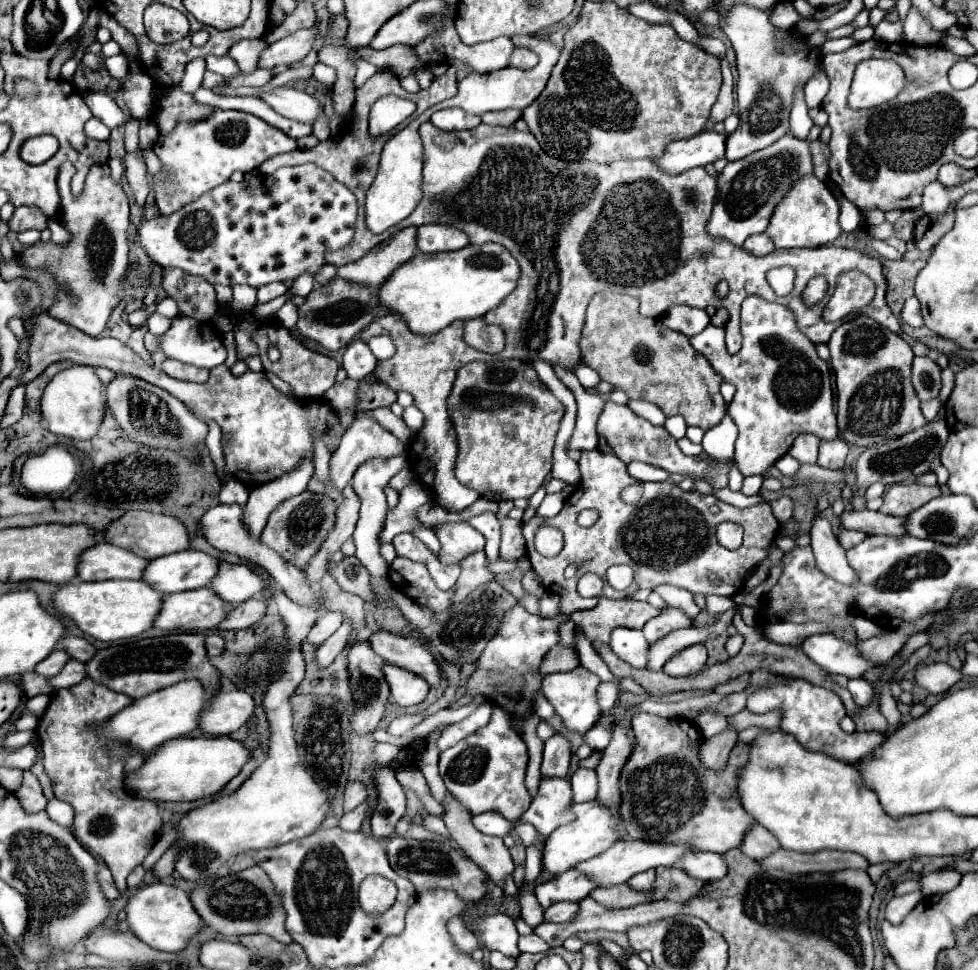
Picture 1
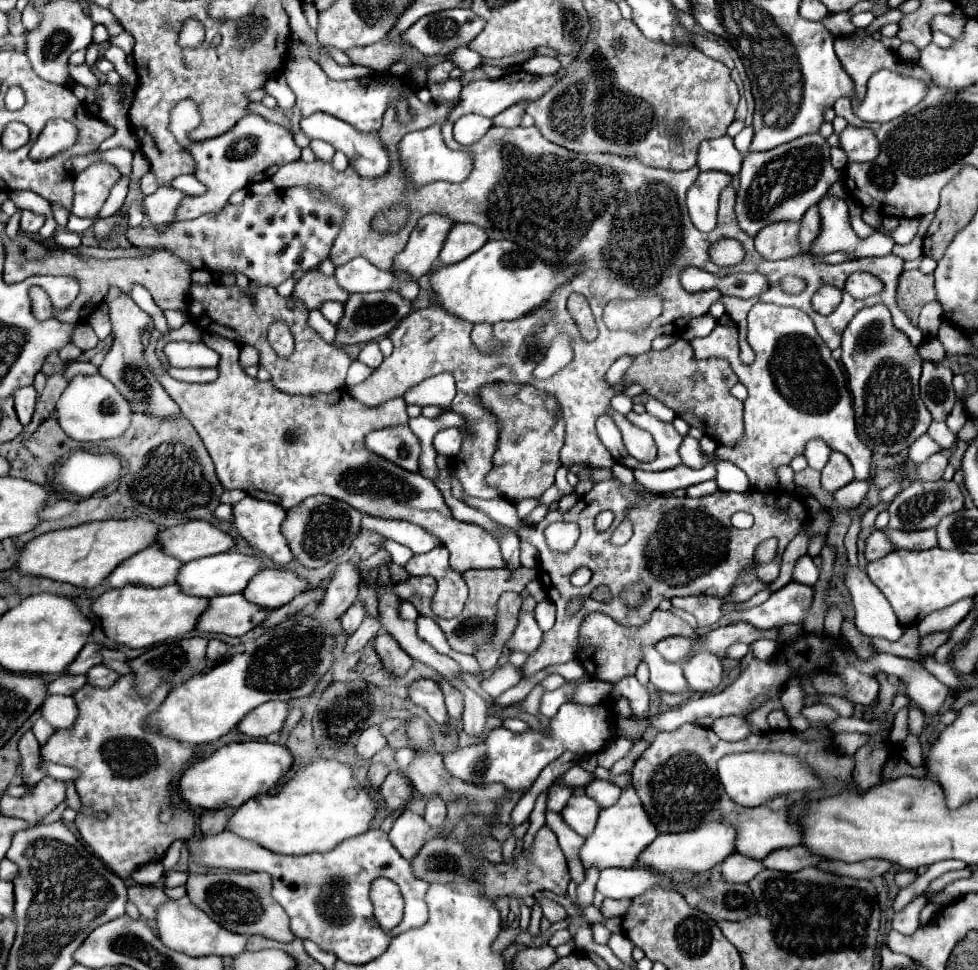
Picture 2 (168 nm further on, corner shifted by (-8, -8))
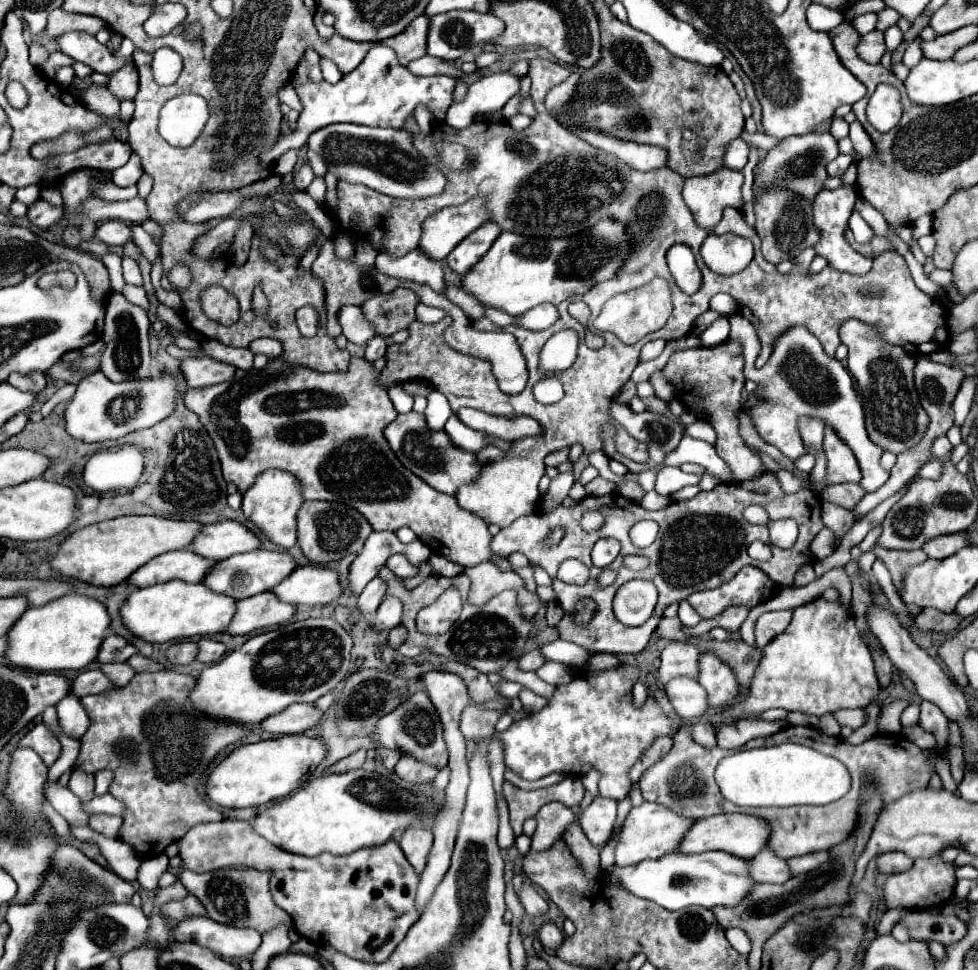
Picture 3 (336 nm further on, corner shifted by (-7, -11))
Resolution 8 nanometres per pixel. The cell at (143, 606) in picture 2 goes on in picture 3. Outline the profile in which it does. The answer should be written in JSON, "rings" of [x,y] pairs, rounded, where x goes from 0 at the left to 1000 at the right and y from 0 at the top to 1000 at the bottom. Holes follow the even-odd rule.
{"rings":[[[175,598],[169,602],[158,602],[152,606],[138,608],[124,627],[128,645],[142,658],[158,664],[173,662],[181,658],[197,656],[216,656],[230,652],[234,641],[240,635],[242,621],[236,614],[222,612],[210,602],[193,602],[187,598]]]}

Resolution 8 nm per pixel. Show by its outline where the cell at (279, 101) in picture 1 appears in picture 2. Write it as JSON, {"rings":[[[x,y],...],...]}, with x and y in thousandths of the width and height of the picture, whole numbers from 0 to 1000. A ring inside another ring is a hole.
{"rings":[[[319,116],[315,121],[309,121],[307,123],[307,131],[309,135],[313,137],[313,141],[317,143],[329,143],[329,145],[335,145],[337,149],[342,149],[344,156],[350,156],[356,164],[358,164],[358,170],[364,172],[364,176],[370,180],[370,182],[389,182],[397,176],[397,158],[395,154],[389,149],[387,145],[387,137],[364,137],[364,133],[360,133],[356,127],[335,119],[335,116]]]}

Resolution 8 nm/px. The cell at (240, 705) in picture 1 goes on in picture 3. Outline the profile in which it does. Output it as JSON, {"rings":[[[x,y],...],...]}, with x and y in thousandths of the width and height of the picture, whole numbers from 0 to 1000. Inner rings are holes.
{"rings":[[[298,726],[298,730],[291,730],[289,734],[275,738],[267,748],[267,753],[289,759],[289,757],[312,757],[318,751],[326,746],[330,738],[330,732],[326,732],[322,726]]]}

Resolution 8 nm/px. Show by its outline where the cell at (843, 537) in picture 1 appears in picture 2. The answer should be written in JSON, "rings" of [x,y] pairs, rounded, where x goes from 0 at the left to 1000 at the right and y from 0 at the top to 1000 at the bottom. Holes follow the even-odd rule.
{"rings":[[[894,545],[894,547],[890,549],[890,554],[885,556],[883,574],[885,574],[888,578],[896,578],[896,576],[900,576],[900,574],[904,574],[904,572],[908,572],[908,570],[912,570],[912,568],[916,568],[916,564],[914,564],[914,562],[904,554],[904,549],[898,547],[898,545]]]}

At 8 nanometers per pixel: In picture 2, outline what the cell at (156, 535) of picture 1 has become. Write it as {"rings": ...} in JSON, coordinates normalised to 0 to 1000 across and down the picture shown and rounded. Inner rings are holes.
{"rings":[[[190,537],[162,549],[162,564],[186,580],[229,570],[239,564],[239,556],[211,537]]]}

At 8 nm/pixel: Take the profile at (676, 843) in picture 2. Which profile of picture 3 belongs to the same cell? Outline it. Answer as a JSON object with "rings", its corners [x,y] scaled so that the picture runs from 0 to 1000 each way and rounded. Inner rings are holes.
{"rings":[[[739,839],[739,841],[725,841],[713,845],[713,849],[700,860],[694,870],[696,878],[725,878],[725,876],[741,876],[752,882],[768,885],[784,872],[788,854],[780,843],[766,841],[766,839]]]}

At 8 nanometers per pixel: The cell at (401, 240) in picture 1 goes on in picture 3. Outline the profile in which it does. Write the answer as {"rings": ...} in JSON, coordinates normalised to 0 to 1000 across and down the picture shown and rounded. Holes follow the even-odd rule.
{"rings":[[[486,202],[484,206],[453,214],[445,223],[439,223],[433,231],[433,243],[428,254],[443,268],[455,268],[457,262],[482,239],[486,239],[492,231],[500,229],[500,216],[496,212],[494,202]]]}

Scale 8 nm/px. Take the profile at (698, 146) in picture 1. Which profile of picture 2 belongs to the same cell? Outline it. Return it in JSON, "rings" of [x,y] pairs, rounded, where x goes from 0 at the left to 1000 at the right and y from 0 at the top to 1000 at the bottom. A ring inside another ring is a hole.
{"rings":[[[744,139],[718,145],[714,152],[716,176],[738,176],[744,180],[753,180],[757,176],[757,166],[759,160]]]}

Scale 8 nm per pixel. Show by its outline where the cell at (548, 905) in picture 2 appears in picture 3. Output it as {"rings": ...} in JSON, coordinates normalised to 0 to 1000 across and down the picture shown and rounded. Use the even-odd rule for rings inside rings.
{"rings":[[[537,909],[533,920],[531,920],[531,930],[537,936],[539,944],[553,944],[561,938],[559,930],[551,924],[551,920],[543,913],[543,909]]]}

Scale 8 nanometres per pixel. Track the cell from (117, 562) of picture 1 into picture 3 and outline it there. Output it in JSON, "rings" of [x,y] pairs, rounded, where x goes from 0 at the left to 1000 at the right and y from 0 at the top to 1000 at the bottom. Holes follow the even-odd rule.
{"rings":[[[195,567],[169,569],[167,573],[161,573],[158,577],[136,590],[132,600],[136,600],[140,606],[150,606],[179,596],[189,600],[208,600],[208,596],[218,588],[220,581],[222,577],[208,575]]]}

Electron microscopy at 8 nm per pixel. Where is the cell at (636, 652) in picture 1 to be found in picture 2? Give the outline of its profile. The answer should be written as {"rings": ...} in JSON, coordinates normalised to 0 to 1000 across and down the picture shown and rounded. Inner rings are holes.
{"rings":[[[667,665],[656,667],[656,681],[663,686],[665,704],[671,710],[683,712],[683,714],[695,714],[703,710],[703,704],[699,702],[699,696],[697,696],[697,686],[679,681],[679,677],[675,677],[675,673]]]}

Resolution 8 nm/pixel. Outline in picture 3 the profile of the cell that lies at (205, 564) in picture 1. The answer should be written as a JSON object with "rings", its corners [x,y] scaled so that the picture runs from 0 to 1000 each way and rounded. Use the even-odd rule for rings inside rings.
{"rings":[[[259,567],[251,571],[240,571],[236,575],[230,575],[224,579],[212,598],[208,598],[214,606],[220,606],[220,610],[228,610],[240,619],[255,616],[267,610],[275,610],[281,606],[287,598],[291,598],[300,588],[304,586],[302,575],[296,569],[275,569],[275,567]]]}

